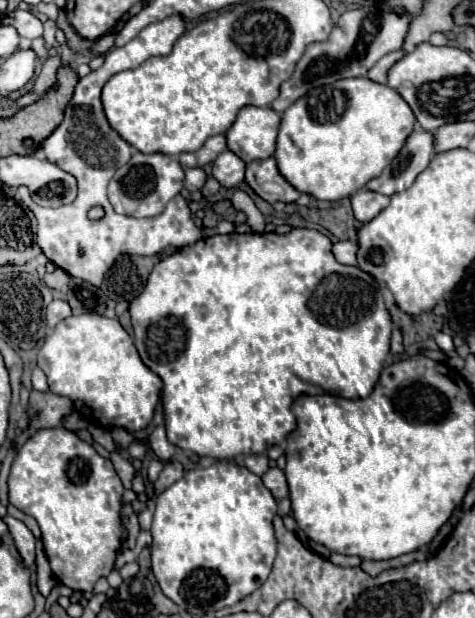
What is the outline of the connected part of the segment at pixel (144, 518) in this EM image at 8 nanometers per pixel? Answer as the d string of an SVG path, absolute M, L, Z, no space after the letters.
M148 498L146 501L146 509L138 516L141 530L144 531L150 530L154 510L155 510L155 502L150 498Z

